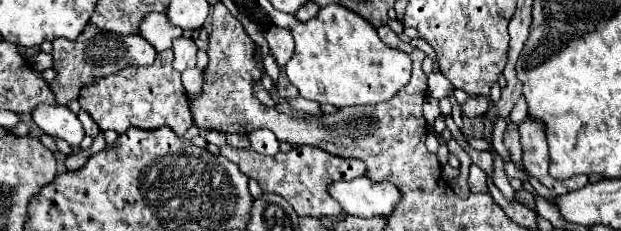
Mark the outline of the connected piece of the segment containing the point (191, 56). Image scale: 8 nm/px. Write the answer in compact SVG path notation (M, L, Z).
M185 37L175 39L175 43L173 43L173 53L175 53L173 67L175 67L177 71L185 71L185 69L197 65L197 47L195 47L193 39L185 39Z

